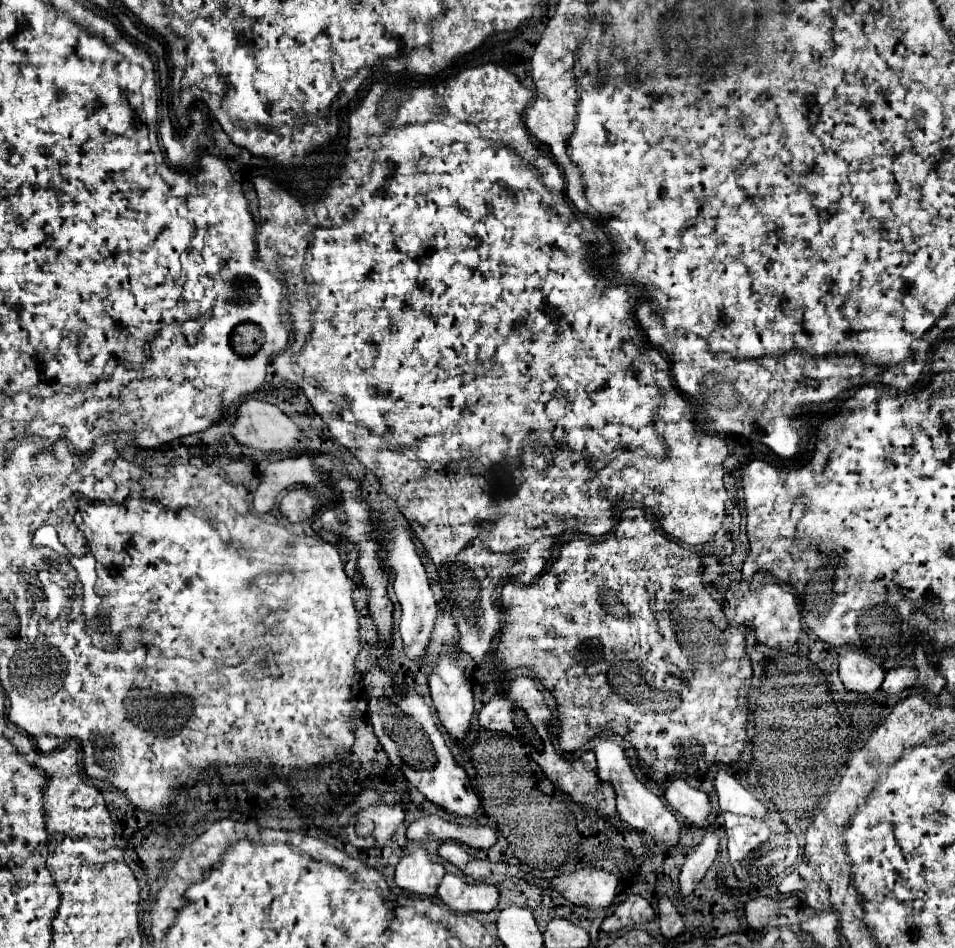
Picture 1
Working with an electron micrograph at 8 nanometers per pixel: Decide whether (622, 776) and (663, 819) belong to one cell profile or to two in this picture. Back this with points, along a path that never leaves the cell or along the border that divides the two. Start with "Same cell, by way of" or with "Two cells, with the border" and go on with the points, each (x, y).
Same cell, by way of (655, 824)

